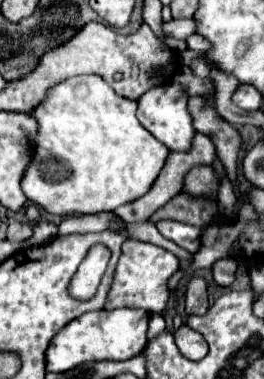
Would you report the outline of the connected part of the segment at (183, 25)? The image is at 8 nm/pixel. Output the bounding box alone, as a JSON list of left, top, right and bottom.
[164,18,196,40]

